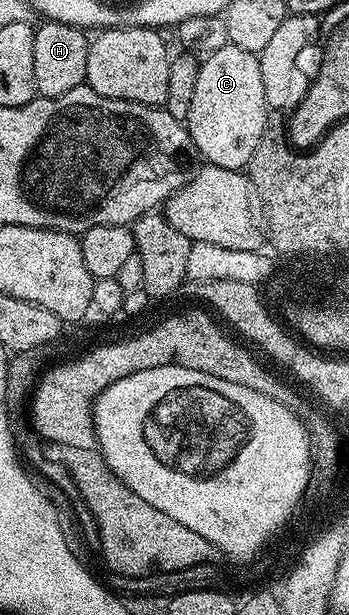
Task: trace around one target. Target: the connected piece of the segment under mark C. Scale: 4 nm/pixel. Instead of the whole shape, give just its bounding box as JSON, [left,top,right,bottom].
[184,43,270,170]

